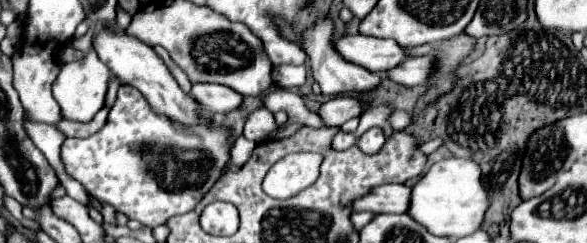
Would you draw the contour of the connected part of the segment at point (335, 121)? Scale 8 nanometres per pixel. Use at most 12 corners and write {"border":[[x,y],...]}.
{"border":[[337,96],[321,104],[317,114],[325,126],[341,126],[361,116],[355,98]]}

